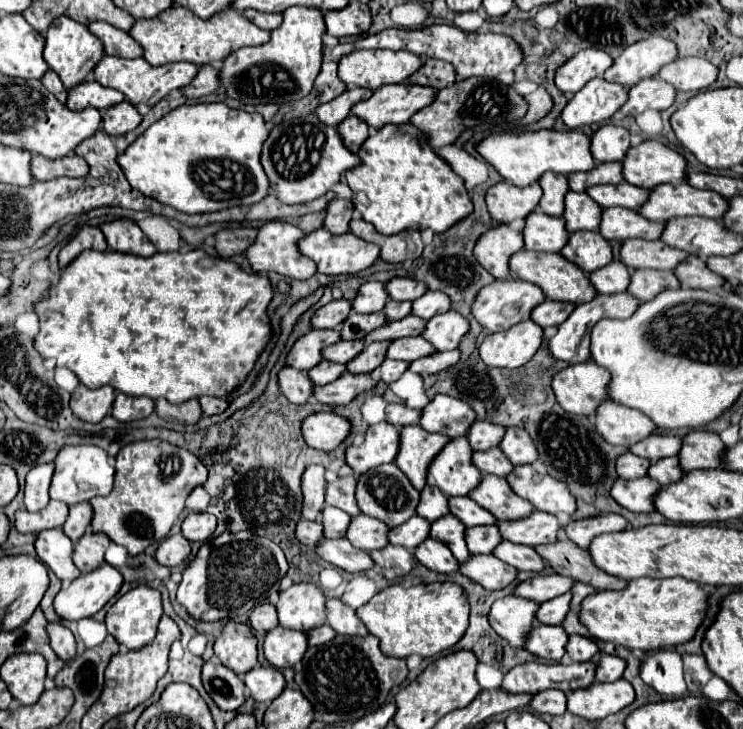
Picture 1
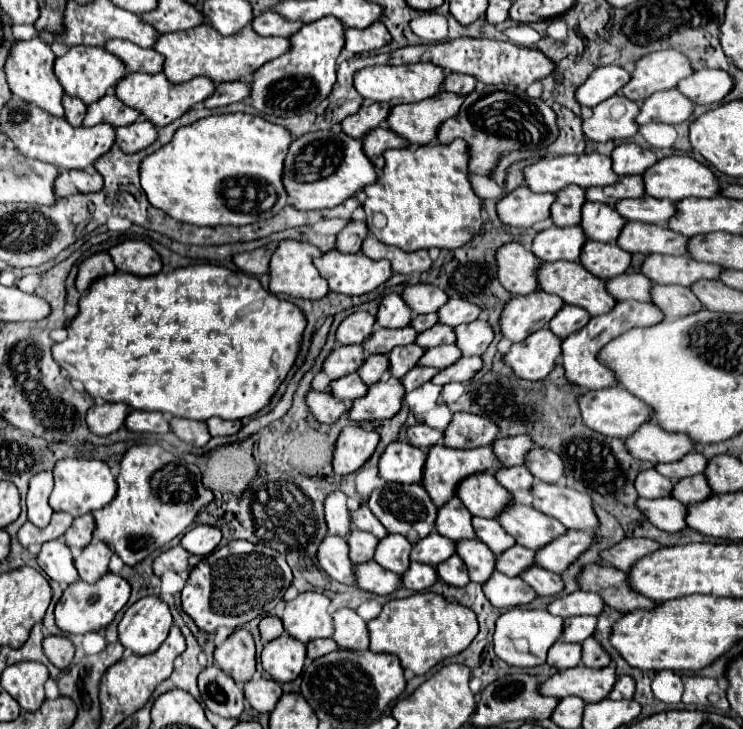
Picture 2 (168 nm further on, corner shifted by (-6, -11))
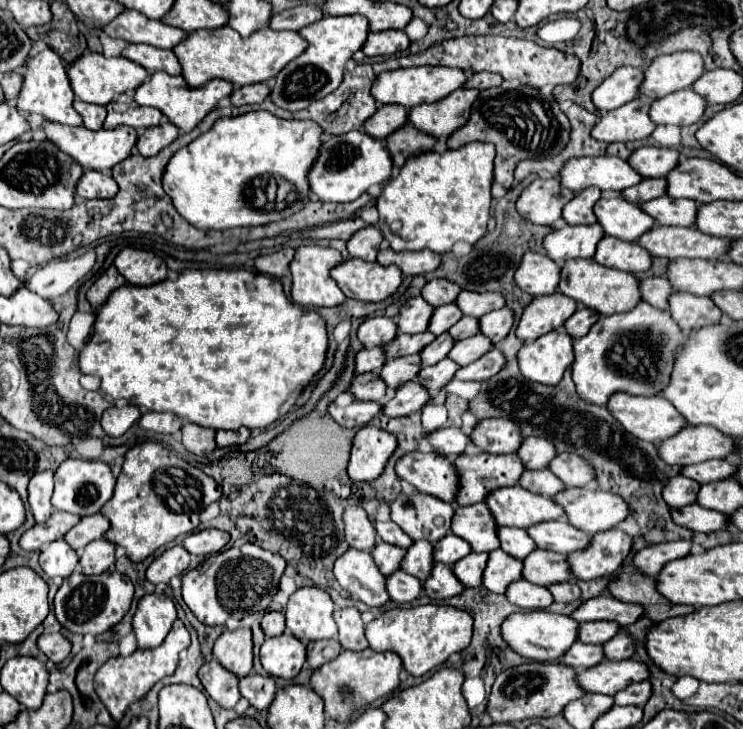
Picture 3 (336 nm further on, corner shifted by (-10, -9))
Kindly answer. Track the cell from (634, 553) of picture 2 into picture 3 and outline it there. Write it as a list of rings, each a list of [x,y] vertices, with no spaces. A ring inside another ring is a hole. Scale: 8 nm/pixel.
[[[679,540],[679,542],[663,542],[663,544],[653,544],[645,550],[641,550],[635,556],[635,566],[641,574],[647,576],[657,576],[659,570],[675,560],[675,558],[685,558],[691,552],[693,542],[691,540]]]

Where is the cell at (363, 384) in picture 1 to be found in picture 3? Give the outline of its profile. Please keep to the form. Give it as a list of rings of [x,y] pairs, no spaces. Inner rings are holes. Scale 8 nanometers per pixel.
[[[413,380],[413,382],[403,384],[395,392],[395,398],[389,400],[383,406],[383,414],[391,416],[391,418],[395,418],[395,416],[407,416],[407,414],[413,414],[413,412],[421,410],[429,400],[431,400],[429,392],[419,382]]]

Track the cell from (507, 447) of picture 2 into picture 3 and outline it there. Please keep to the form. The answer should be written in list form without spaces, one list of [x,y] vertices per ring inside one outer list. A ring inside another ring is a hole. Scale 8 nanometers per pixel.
[[[529,436],[529,438],[523,440],[523,444],[521,444],[517,454],[523,460],[527,470],[545,470],[545,468],[549,468],[549,464],[555,458],[557,450],[549,440]]]

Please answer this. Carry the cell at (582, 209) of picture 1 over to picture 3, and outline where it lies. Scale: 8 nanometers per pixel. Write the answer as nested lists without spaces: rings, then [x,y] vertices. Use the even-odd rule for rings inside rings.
[[[621,196],[601,198],[595,204],[595,214],[607,236],[615,236],[629,242],[639,240],[639,236],[643,236],[655,226],[655,218],[643,212],[641,206]]]

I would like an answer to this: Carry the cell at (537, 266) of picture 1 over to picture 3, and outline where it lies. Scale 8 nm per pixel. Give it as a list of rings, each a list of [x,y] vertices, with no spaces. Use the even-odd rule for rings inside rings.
[[[593,258],[565,262],[563,272],[561,272],[559,290],[563,294],[571,296],[575,302],[581,302],[583,306],[587,306],[591,310],[597,310],[601,316],[611,316],[611,314],[627,312],[635,304],[641,302],[639,280],[631,272],[623,272],[623,270],[615,270],[615,268],[601,266]]]

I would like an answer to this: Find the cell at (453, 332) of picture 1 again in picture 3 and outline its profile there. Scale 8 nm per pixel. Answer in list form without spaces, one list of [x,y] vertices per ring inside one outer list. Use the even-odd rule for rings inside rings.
[[[507,306],[499,308],[499,310],[489,312],[483,318],[479,318],[479,324],[481,324],[481,334],[485,334],[487,338],[491,338],[493,344],[497,344],[499,340],[503,340],[509,334],[509,330],[513,326],[513,312]]]

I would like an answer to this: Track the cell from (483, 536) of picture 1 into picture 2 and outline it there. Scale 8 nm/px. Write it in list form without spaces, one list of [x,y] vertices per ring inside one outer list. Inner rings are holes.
[[[519,544],[507,548],[507,552],[497,554],[499,556],[499,564],[495,564],[495,568],[507,576],[519,576],[519,572],[527,566],[533,564],[533,550],[529,548],[521,548]]]

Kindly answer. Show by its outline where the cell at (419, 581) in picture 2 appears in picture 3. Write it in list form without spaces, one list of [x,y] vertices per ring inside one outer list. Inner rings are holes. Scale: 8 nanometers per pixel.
[[[435,562],[433,566],[433,572],[431,576],[425,580],[423,584],[423,590],[429,598],[433,600],[445,600],[445,598],[453,598],[455,594],[461,594],[465,586],[457,580],[457,576],[453,574],[453,568],[441,564],[441,562]]]

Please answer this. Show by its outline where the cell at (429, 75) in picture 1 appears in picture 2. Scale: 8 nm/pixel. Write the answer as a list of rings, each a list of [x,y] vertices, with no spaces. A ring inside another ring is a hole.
[[[447,74],[443,84],[441,84],[441,90],[445,92],[453,92],[453,94],[459,94],[459,96],[467,96],[473,92],[477,80],[473,76],[465,76],[465,74]]]

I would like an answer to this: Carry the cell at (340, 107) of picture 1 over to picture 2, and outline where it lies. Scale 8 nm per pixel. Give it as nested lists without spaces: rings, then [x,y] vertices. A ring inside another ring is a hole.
[[[377,102],[363,104],[363,108],[359,108],[359,112],[355,116],[347,116],[341,122],[341,130],[347,132],[347,136],[351,136],[351,138],[361,138],[371,128],[377,128],[379,124],[383,124],[389,110],[391,110],[391,106],[387,102],[383,102],[383,104],[377,104]]]

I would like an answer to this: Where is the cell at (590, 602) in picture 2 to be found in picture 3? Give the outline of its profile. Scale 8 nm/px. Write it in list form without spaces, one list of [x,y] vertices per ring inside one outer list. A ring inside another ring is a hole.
[[[603,594],[603,596],[597,596],[597,598],[583,602],[571,614],[571,618],[575,618],[581,624],[591,622],[591,620],[613,620],[619,626],[635,624],[641,616],[643,616],[643,606],[621,602],[609,594]]]

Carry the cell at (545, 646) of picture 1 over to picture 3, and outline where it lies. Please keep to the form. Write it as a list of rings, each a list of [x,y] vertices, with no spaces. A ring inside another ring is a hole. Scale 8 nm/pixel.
[[[575,642],[575,646],[571,646],[571,650],[567,650],[561,660],[573,666],[575,670],[587,670],[603,662],[603,646]]]

